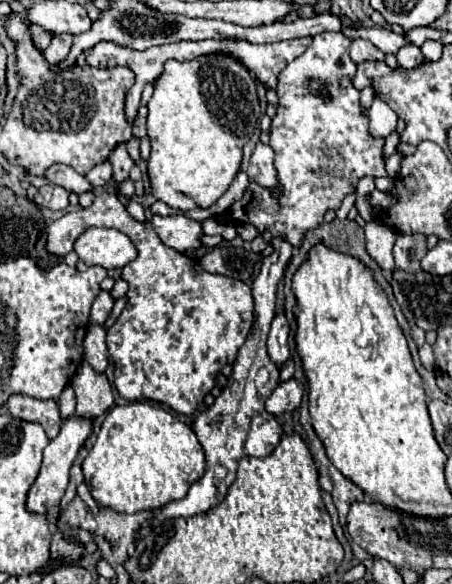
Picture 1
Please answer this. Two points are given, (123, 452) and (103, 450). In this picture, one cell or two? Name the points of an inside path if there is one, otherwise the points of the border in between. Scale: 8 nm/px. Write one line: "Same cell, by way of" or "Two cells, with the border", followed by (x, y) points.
Same cell, by way of (104, 447)

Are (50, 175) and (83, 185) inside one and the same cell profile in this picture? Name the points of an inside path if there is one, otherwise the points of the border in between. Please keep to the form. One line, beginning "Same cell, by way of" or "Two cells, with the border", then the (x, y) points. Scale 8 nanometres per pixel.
Same cell, by way of (67, 179)

